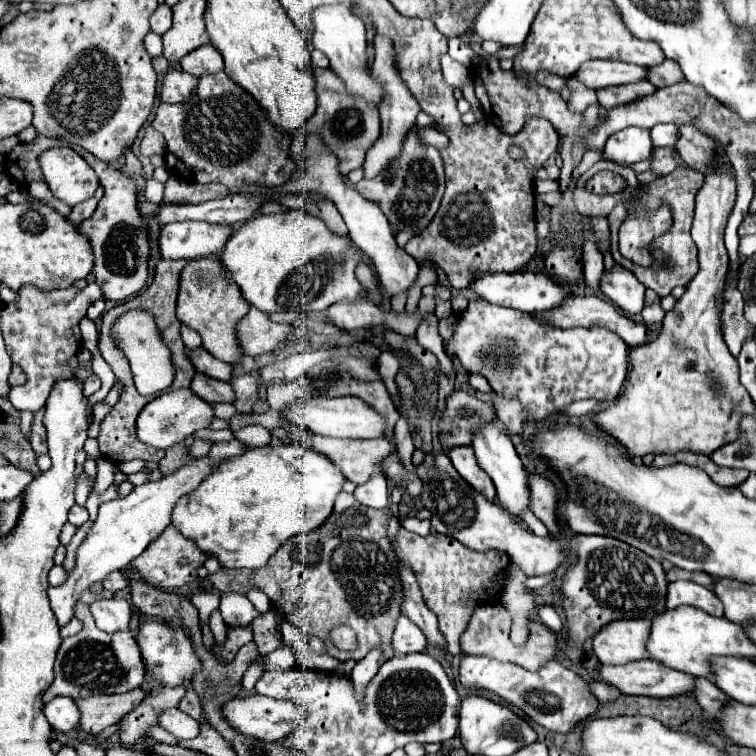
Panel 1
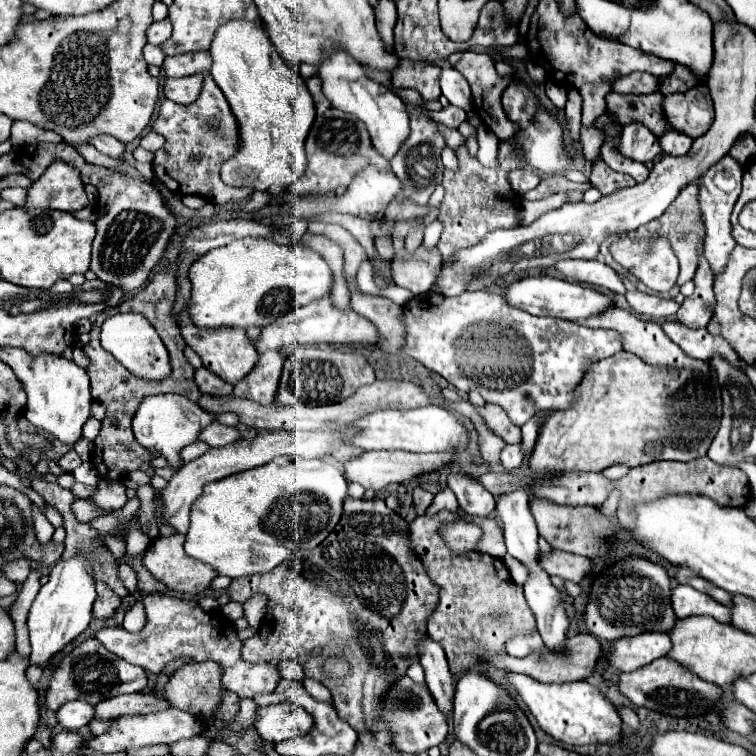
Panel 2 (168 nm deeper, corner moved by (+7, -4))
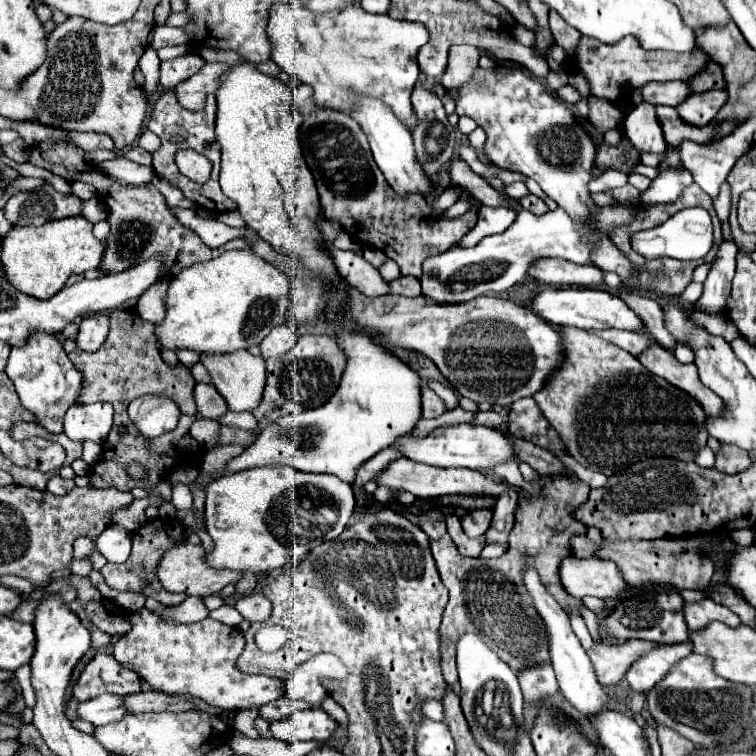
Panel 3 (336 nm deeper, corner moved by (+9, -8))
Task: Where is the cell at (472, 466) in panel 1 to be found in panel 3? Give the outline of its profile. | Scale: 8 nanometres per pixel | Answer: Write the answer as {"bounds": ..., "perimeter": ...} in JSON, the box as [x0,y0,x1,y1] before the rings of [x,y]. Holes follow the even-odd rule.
{"bounds":[462,510,492,538],"perimeter":[[[472,510],[468,516],[462,518],[462,528],[466,532],[466,536],[470,538],[478,538],[478,536],[484,536],[488,526],[490,526],[490,520],[492,520],[492,510]]]}

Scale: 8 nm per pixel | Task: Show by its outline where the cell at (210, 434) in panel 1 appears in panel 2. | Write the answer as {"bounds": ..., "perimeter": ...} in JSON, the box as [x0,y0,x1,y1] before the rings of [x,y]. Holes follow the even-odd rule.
{"bounds":[180,440,210,462],"perimeter":[[[196,440],[196,442],[192,442],[192,444],[188,444],[182,452],[180,452],[180,458],[184,460],[184,462],[190,462],[190,460],[194,460],[194,458],[198,458],[198,456],[202,456],[206,450],[208,450],[210,446],[206,444],[206,442],[202,442],[202,440]]]}

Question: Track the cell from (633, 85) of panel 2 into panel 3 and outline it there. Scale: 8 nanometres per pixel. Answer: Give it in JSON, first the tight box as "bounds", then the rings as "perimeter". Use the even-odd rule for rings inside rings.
{"bounds":[642,82,690,106],"perimeter":[[[648,82],[642,88],[642,96],[650,104],[662,104],[662,106],[678,106],[686,96],[690,96],[690,84],[688,82]]]}

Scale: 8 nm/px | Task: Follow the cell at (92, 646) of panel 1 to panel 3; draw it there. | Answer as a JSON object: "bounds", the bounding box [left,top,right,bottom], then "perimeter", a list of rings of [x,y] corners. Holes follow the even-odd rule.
{"bounds":[74,652,140,702],"perimeter":[[[98,652],[90,664],[84,668],[80,680],[74,686],[74,698],[86,702],[104,692],[114,692],[118,696],[140,692],[140,676],[124,666],[120,666],[106,652]]]}

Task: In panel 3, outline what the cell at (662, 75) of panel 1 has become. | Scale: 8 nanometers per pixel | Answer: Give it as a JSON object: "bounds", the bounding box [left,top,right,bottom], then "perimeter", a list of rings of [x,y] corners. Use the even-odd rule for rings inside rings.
{"bounds":[690,62,726,92],"perimeter":[[[710,62],[700,74],[696,74],[690,80],[690,86],[694,92],[706,92],[706,90],[726,90],[726,80],[722,66],[718,62]]]}

